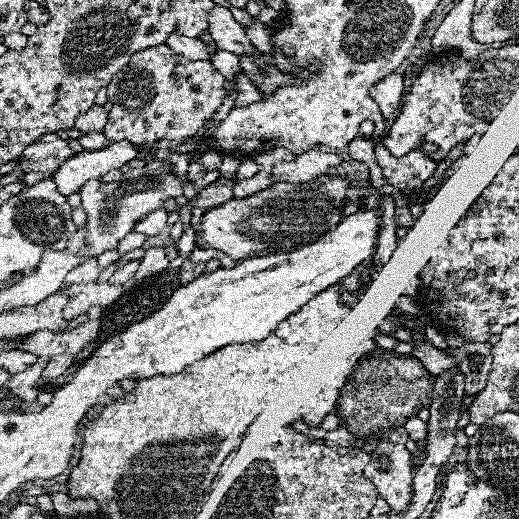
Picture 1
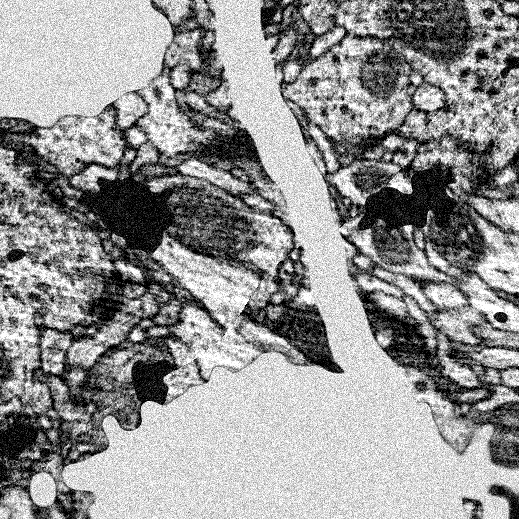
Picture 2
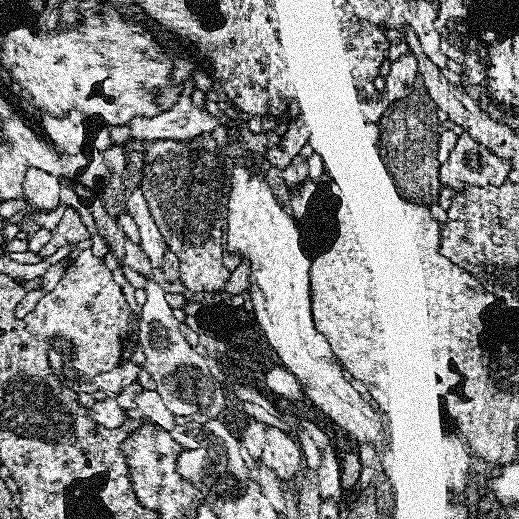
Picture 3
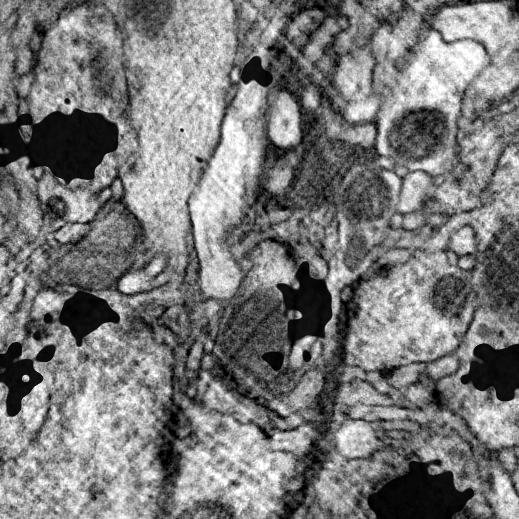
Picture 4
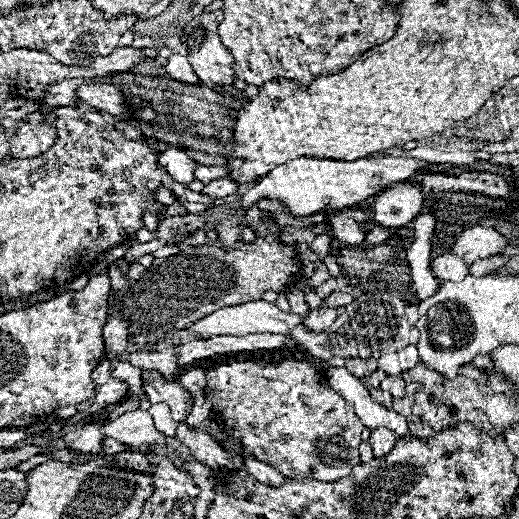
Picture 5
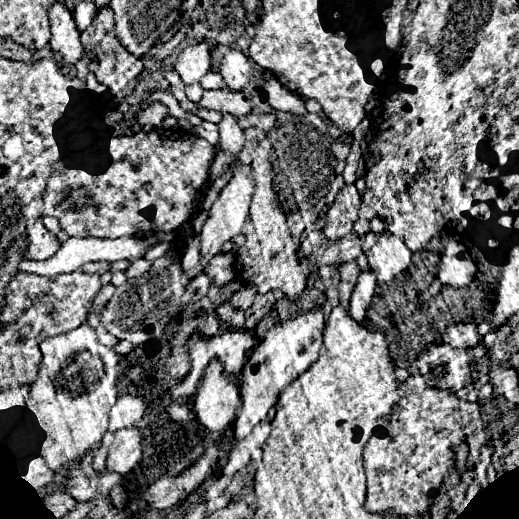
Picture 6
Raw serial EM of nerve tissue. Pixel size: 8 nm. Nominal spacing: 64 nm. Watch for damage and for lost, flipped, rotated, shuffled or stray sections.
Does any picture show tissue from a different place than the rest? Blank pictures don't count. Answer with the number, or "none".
none

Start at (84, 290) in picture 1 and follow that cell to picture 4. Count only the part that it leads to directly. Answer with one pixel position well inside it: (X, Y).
(352, 77)

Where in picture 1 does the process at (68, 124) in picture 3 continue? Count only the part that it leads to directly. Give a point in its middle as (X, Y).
(388, 93)

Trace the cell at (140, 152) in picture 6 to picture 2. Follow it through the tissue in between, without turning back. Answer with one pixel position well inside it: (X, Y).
(357, 91)

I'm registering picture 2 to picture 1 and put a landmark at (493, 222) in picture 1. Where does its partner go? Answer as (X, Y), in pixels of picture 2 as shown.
(30, 213)

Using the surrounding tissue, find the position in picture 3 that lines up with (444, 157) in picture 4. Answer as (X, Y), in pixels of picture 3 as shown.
(194, 469)

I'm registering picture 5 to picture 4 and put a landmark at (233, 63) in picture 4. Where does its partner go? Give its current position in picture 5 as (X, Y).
(419, 140)

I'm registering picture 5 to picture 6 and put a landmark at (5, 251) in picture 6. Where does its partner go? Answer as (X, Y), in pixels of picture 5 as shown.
(409, 469)

